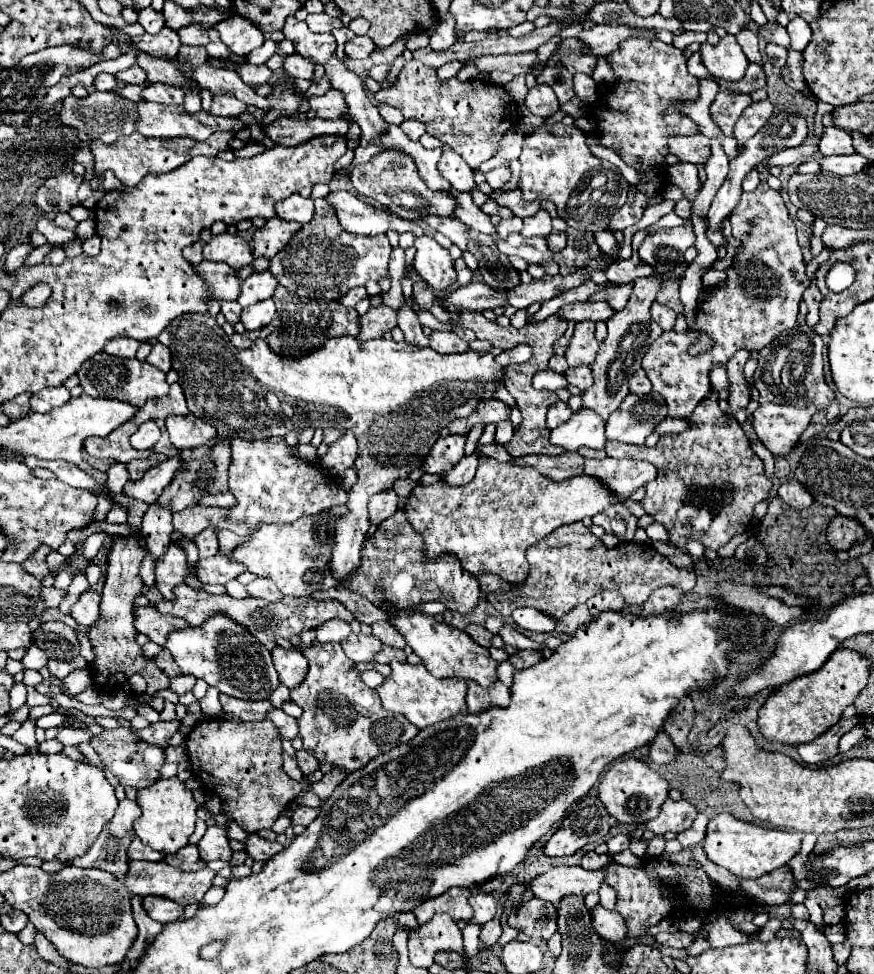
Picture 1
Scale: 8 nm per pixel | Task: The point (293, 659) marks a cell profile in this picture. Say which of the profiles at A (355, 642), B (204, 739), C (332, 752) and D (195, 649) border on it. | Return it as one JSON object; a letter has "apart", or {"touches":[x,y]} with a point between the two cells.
{"A":"apart","B":"apart","C":{"touches":[306,672]},"D":{"touches":[274,667]}}

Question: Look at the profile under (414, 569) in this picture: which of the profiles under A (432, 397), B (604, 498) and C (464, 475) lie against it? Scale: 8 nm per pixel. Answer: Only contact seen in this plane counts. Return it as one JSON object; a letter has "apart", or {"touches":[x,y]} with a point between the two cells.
{"A":{"touches":[359,561]},"B":{"touches":[437,557]},"C":"apart"}

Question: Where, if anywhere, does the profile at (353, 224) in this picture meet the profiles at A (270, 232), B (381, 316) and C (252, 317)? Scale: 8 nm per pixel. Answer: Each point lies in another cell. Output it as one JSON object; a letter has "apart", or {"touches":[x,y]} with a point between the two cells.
{"A":"apart","B":"apart","C":"apart"}

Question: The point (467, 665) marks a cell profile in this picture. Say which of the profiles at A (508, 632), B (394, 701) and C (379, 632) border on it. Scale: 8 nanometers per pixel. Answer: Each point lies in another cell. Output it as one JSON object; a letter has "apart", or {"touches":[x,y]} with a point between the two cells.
{"A":"apart","B":{"touches":[443,677]},"C":{"touches":[400,633]}}

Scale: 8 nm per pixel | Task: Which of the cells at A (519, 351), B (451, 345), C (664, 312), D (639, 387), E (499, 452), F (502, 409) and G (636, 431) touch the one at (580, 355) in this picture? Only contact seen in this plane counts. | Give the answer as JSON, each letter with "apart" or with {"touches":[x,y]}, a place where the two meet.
{"A":"apart","B":"apart","C":"apart","D":"apart","E":"apart","F":"apart","G":"apart"}

